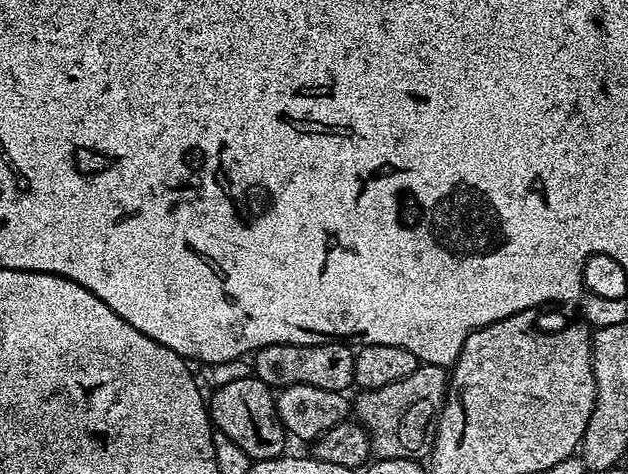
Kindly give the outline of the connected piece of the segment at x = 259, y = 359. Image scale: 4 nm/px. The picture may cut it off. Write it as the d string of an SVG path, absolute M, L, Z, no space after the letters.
M321 341L319 345L276 343L265 345L253 354L252 373L275 391L287 389L289 385L307 385L340 393L354 385L354 355L355 350L340 341Z

